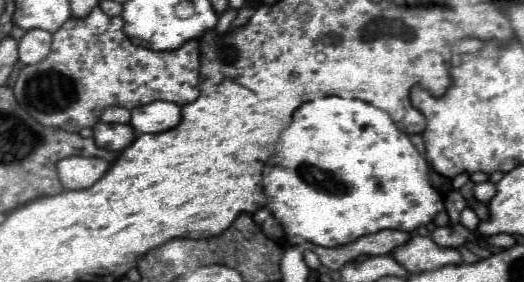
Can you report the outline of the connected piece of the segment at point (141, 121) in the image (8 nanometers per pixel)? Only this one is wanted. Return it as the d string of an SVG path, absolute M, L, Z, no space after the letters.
M152 102L142 108L132 110L130 126L142 134L142 132L166 132L170 128L176 128L182 120L180 106L170 102Z

